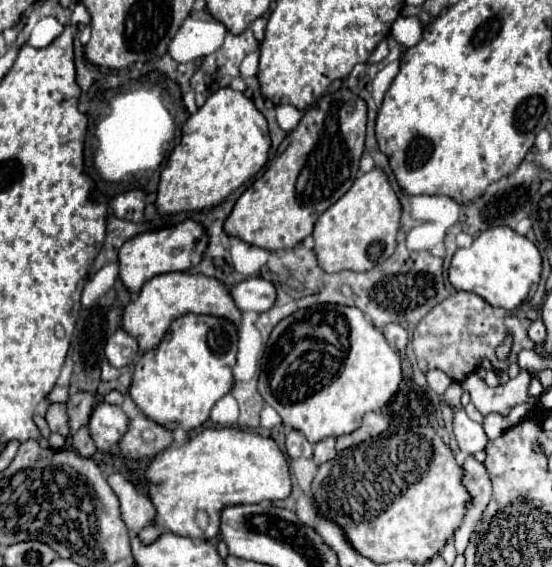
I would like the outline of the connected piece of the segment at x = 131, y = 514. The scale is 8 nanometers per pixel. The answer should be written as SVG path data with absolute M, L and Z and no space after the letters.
M111 475L107 481L121 501L123 521L127 523L131 533L137 533L143 527L153 525L155 509L153 509L151 501L137 487L133 487L123 475Z

